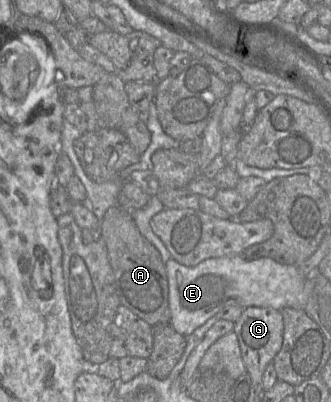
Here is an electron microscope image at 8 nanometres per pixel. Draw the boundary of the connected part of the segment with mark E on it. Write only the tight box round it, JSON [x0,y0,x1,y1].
[166,255,314,336]

